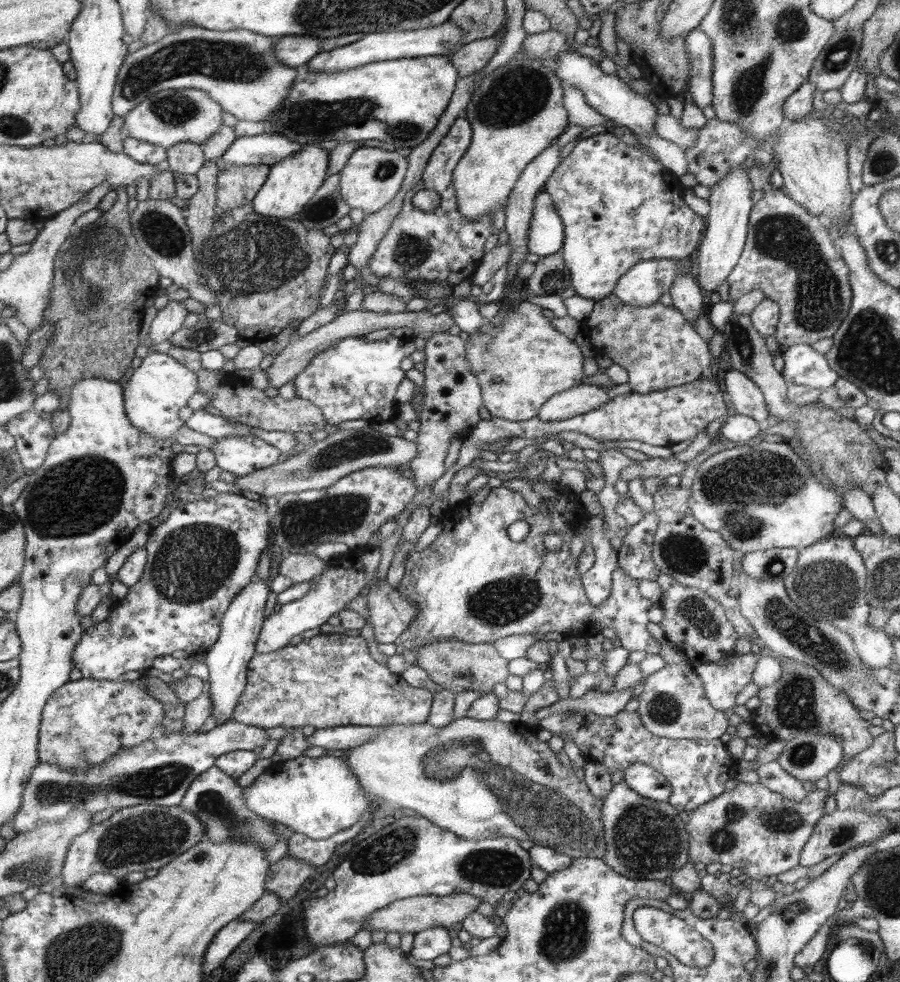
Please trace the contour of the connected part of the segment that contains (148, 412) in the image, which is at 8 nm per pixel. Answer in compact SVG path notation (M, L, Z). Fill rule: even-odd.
M162 349L150 352L135 369L130 379L123 383L125 395L125 410L130 423L151 437L167 439L175 435L185 425L178 412L188 404L188 400L196 394L199 387L196 373L188 370L175 358Z

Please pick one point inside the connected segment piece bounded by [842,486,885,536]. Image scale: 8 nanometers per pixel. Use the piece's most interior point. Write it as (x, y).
(859, 504)

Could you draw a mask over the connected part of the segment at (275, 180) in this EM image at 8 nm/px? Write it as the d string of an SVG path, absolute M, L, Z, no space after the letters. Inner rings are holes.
M304 145L293 156L270 167L266 183L253 199L252 207L258 214L271 218L291 219L312 201L329 176L330 152L319 145Z

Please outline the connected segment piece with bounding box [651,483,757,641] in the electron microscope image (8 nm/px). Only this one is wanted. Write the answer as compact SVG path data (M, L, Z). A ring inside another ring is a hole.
M665 483L660 484L657 492L653 494L655 514L659 518L651 554L653 561L664 574L669 574L684 586L702 590L717 600L724 607L727 618L734 626L736 633L741 637L748 634L746 639L754 640L757 635L741 614L739 600L728 595L728 590L735 586L737 550L734 550L719 532L708 530L692 516L689 507L690 495L691 489L673 487Z

